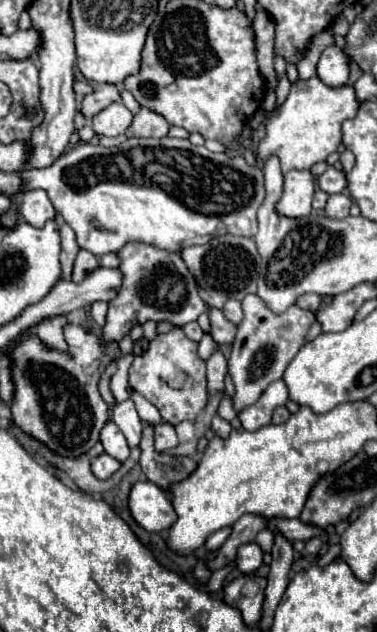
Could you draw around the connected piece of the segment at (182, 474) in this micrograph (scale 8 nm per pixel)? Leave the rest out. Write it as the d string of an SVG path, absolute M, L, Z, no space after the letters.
M144 424L142 440L140 440L140 466L150 482L168 490L172 482L186 478L196 464L188 456L166 456L154 450L154 428L152 424Z

